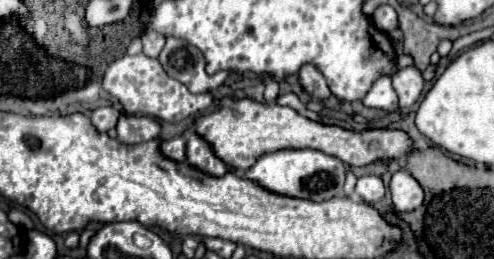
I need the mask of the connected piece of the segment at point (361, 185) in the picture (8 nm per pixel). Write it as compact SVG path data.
M362 176L356 182L356 194L364 202L374 204L374 202L378 202L386 194L386 188L384 188L384 184L382 184L382 180L378 176Z

